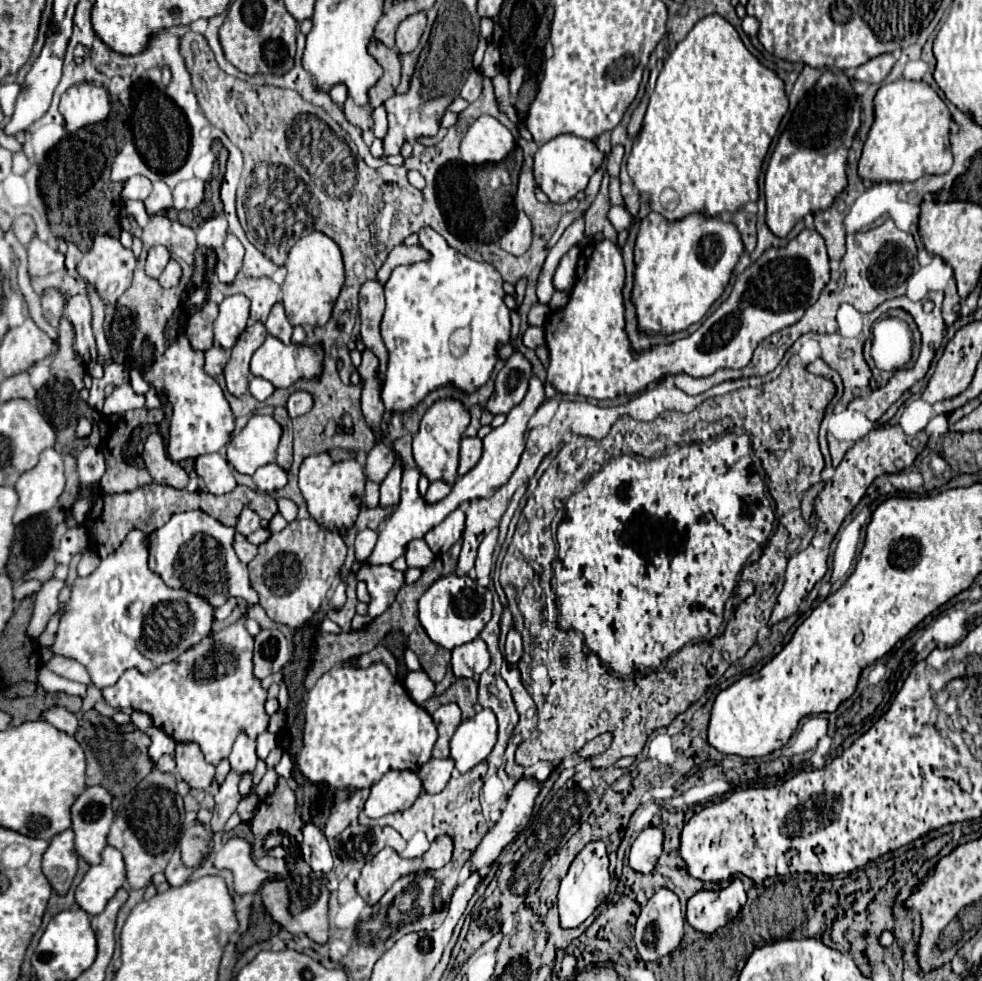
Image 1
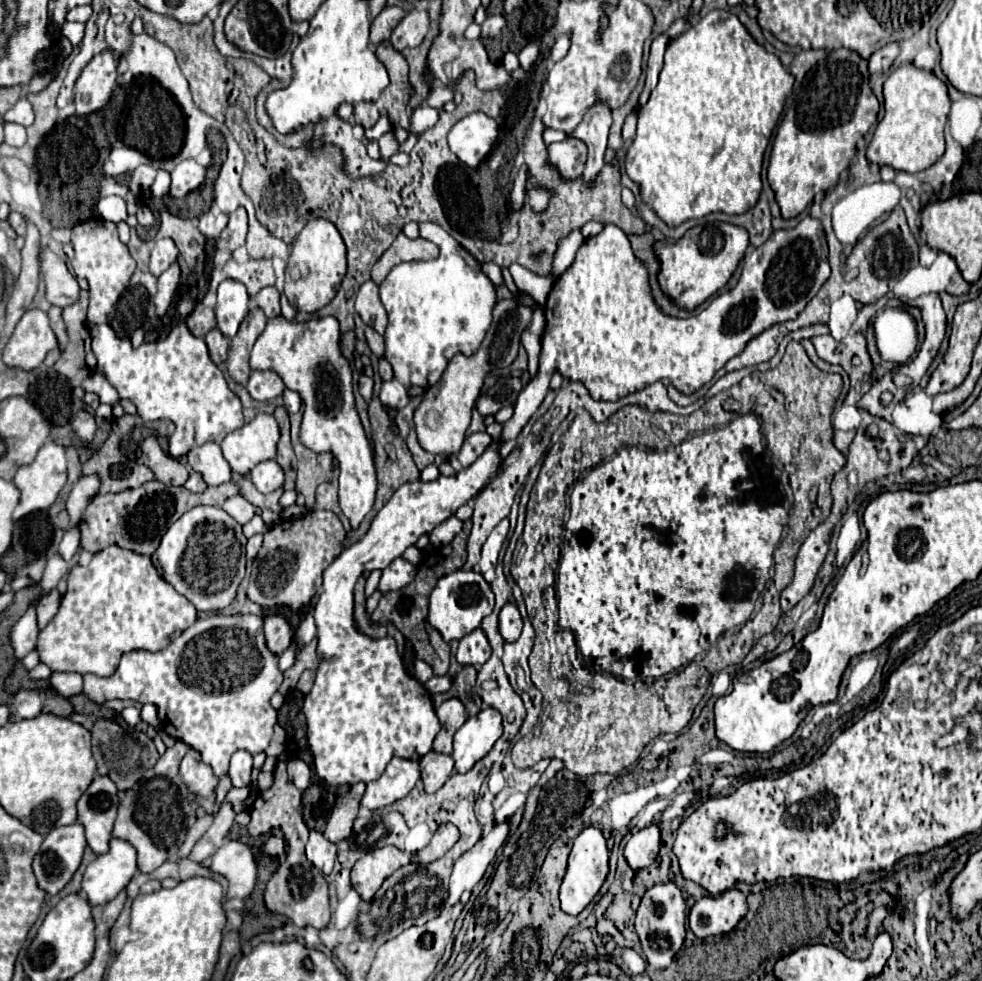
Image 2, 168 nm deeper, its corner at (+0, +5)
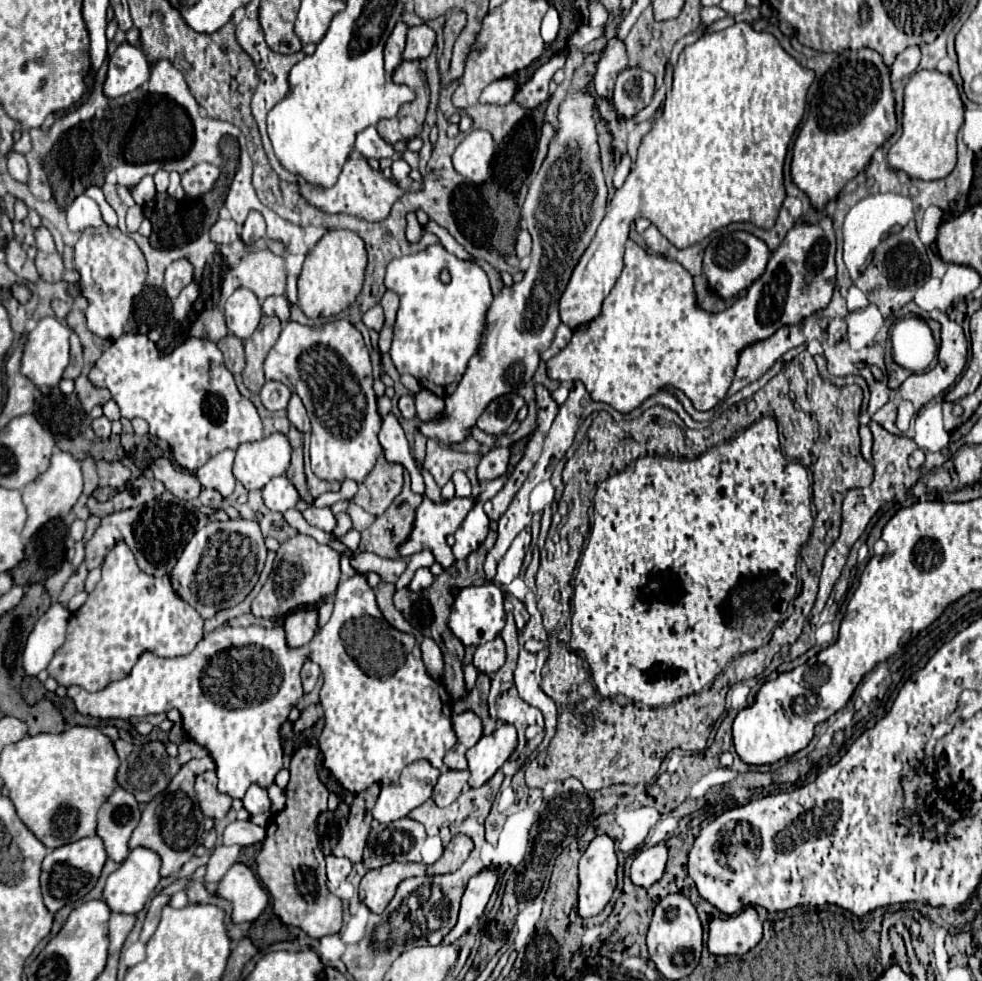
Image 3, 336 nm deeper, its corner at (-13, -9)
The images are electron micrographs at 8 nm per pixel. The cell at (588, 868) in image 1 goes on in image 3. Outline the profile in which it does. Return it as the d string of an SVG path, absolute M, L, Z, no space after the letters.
M597 835L587 851L583 853L581 861L579 861L579 915L581 917L593 917L599 915L605 905L609 903L615 885L617 885L617 855L609 855L609 851L613 851L613 841L607 835Z

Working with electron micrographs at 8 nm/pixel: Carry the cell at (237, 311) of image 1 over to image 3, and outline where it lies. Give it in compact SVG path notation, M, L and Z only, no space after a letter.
M239 287L225 303L225 321L229 333L249 339L261 319L261 303L253 291Z

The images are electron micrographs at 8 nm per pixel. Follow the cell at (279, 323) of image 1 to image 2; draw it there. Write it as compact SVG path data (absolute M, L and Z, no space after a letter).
M264 287L264 289L256 295L256 303L258 303L258 307L266 313L268 319L280 315L280 293L278 293L276 287Z

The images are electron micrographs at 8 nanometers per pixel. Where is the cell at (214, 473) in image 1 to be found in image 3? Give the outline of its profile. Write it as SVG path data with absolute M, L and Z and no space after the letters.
M225 449L213 459L209 459L203 467L197 469L197 479L207 489L217 489L223 497L229 497L235 489L235 477L231 473L235 451Z

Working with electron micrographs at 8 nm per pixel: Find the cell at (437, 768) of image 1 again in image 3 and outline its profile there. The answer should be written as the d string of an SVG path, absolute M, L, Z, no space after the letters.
M443 769L435 789L433 789L433 801L439 805L439 807L447 807L451 805L461 789L467 785L467 779L469 779L469 771L453 771L453 769Z

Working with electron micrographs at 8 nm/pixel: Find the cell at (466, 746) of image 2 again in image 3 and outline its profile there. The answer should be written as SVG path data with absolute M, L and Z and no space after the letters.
M501 725L495 733L483 735L477 745L469 749L469 785L481 787L487 783L495 771L509 759L513 749L517 747L517 731L513 725Z

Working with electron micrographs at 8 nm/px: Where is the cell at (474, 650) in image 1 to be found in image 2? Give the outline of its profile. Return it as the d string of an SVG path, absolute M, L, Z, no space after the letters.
M474 629L472 633L468 633L466 637L460 639L456 659L460 665L476 667L476 665L484 665L490 655L492 655L492 649L490 649L490 643L488 643L484 631Z

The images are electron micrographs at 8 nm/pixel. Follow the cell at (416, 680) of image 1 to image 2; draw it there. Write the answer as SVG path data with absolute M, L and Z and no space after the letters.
M444 675L444 677L430 677L426 683L424 683L424 687L426 687L426 691L428 693L444 693L444 691L448 691L450 689L450 685L452 685L452 679L448 677L448 675Z

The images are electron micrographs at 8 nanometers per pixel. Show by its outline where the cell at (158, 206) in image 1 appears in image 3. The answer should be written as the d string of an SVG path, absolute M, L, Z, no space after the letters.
M175 171L171 173L171 183L169 183L167 193L169 193L171 197L175 197L175 199L183 199L183 197L185 197L183 187L181 187L181 175L179 175L179 173L175 173Z

